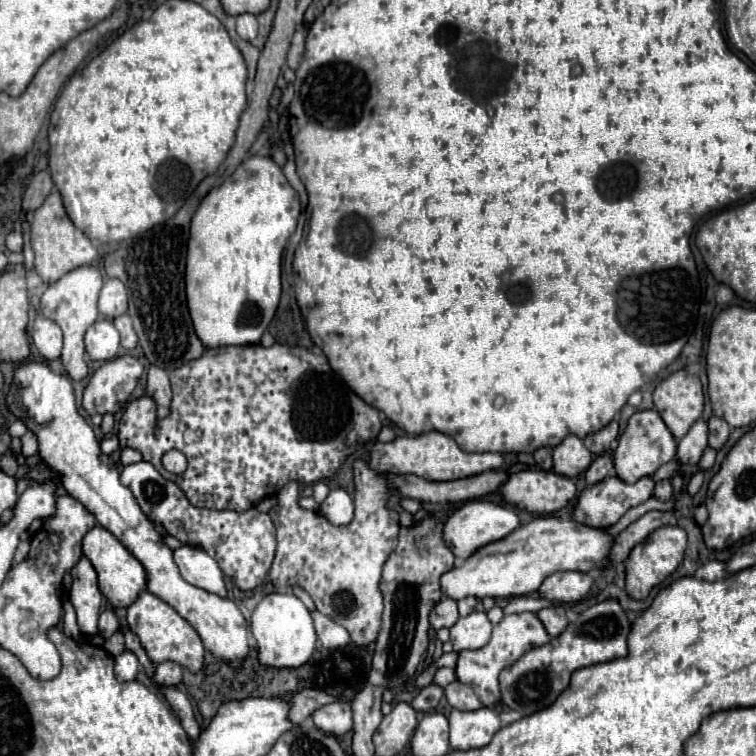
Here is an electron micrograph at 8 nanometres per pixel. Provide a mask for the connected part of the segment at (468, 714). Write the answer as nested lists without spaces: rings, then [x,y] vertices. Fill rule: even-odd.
[[[482,707],[478,711],[452,709],[448,721],[450,721],[450,749],[454,751],[486,747],[494,733],[500,729],[498,713],[488,707]]]

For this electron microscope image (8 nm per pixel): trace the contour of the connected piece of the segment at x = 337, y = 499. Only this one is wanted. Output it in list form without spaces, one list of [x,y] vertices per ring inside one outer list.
[[[332,489],[330,495],[326,497],[326,501],[320,505],[320,513],[334,525],[348,525],[354,517],[354,503],[350,495],[342,495],[346,493],[344,489]]]

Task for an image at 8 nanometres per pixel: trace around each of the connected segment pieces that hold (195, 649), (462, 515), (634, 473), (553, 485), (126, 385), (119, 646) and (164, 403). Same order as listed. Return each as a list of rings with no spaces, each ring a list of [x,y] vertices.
[[[142,591],[138,599],[128,607],[128,627],[132,633],[138,635],[152,663],[174,661],[192,673],[198,673],[202,669],[204,645],[202,645],[200,635],[184,617],[180,617],[168,603],[164,603],[150,591]]]
[[[468,501],[446,519],[444,543],[446,543],[446,547],[450,547],[450,551],[454,551],[458,561],[464,561],[476,549],[480,549],[482,545],[486,545],[490,541],[506,537],[518,525],[520,525],[518,515],[508,507],[502,507],[502,505],[496,505],[496,503],[490,503],[490,501]]]
[[[636,411],[624,429],[624,433],[618,437],[618,447],[614,449],[614,469],[616,475],[626,483],[636,483],[640,477],[652,475],[660,465],[672,461],[676,455],[676,441],[670,433],[670,429],[664,425],[662,417],[654,411]]]
[[[520,471],[508,475],[498,493],[522,511],[548,515],[562,509],[576,495],[576,485],[554,471]]]
[[[124,355],[112,361],[106,361],[90,379],[84,391],[84,409],[88,413],[118,413],[132,391],[136,389],[144,373],[142,363],[136,357]]]
[[[118,631],[114,633],[106,643],[104,643],[104,649],[110,653],[110,655],[120,655],[124,651],[124,635]]]
[[[150,367],[148,371],[148,397],[152,397],[158,405],[158,417],[170,415],[170,403],[172,403],[172,389],[168,373],[160,367]]]

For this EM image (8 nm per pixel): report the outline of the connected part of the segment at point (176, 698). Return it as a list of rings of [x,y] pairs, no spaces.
[[[160,687],[160,691],[166,697],[166,701],[170,703],[170,707],[174,709],[174,713],[180,717],[182,727],[186,729],[186,733],[190,735],[190,739],[196,739],[198,733],[200,733],[200,727],[198,727],[198,723],[194,719],[192,705],[190,705],[188,697],[182,691],[178,691],[176,687]]]

